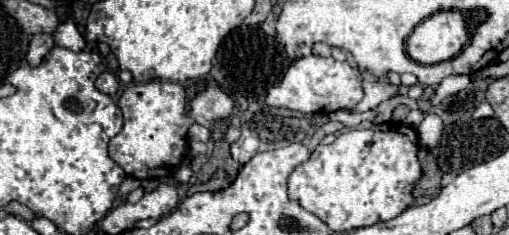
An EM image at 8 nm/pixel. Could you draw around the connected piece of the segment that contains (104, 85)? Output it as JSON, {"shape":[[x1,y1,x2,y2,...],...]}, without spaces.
{"shape":[[105,70,105,72,101,72,101,74,97,76,97,80,95,80,95,88,101,90,103,94,113,96,113,94,119,90,119,80,117,80,117,76,115,76,113,72]]}

